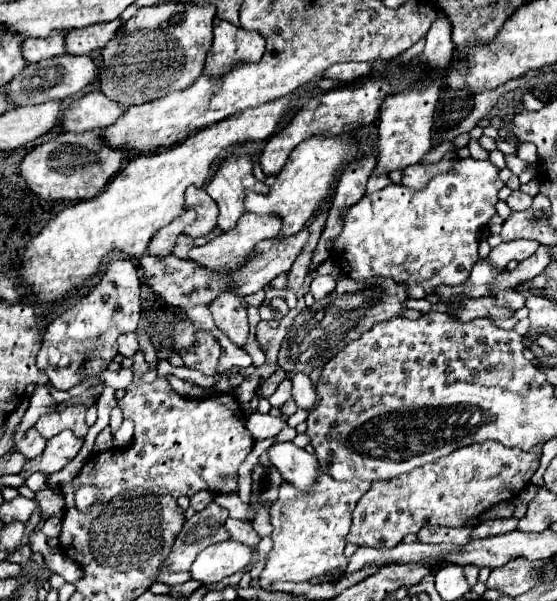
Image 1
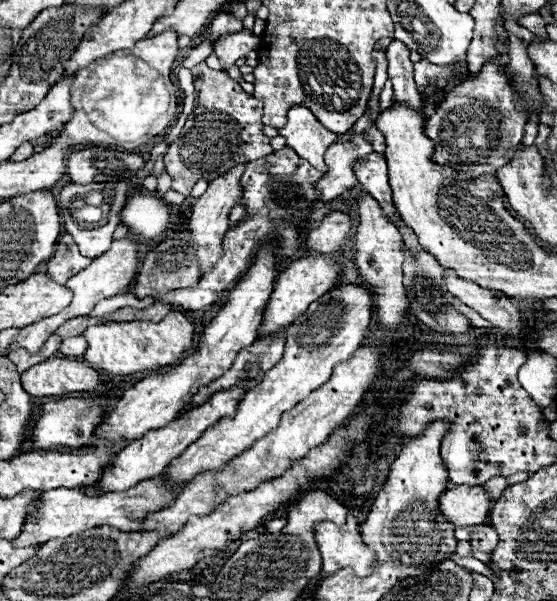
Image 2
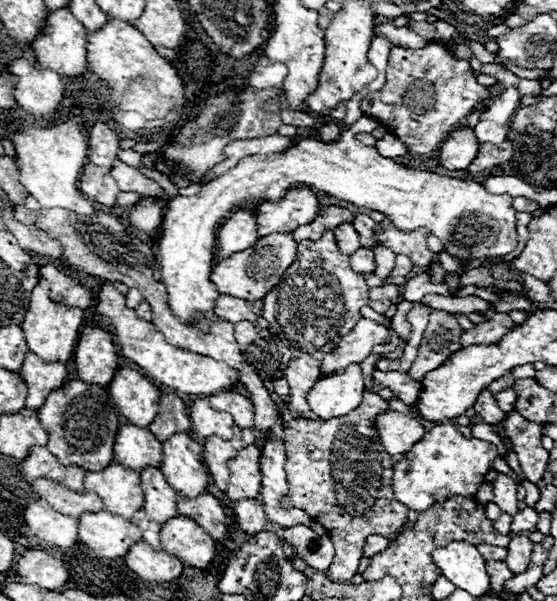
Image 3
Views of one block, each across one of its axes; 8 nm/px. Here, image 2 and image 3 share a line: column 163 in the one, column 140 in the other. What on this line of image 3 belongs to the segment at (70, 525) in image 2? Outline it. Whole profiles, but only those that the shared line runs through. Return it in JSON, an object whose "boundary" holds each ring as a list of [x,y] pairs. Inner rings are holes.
{"boundary":[[[112,462],[102,470],[102,474],[86,474],[84,488],[88,492],[96,492],[106,510],[122,516],[130,522],[134,512],[144,506],[144,494],[140,488],[140,474],[130,472],[118,462]]]}

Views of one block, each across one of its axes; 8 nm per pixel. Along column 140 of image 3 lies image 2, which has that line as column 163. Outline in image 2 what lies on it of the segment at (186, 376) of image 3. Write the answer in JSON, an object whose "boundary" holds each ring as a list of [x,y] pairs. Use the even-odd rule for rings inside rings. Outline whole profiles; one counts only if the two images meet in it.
{"boundary":[[[170,312],[162,322],[108,322],[90,326],[82,336],[88,340],[84,360],[118,376],[176,366],[184,352],[192,352],[196,348],[196,342],[192,340],[194,324],[180,312]]]}

